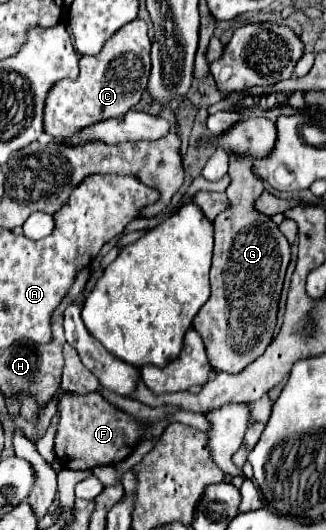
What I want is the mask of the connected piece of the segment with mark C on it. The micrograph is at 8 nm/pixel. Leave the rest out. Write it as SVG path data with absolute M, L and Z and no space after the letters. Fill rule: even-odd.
M135 18L135 20L127 22L127 26L121 26L103 44L101 54L81 56L79 80L59 80L59 82L55 82L55 86L51 86L51 90L47 94L47 104L43 110L43 130L51 138L67 138L67 136L83 130L83 126L91 126L91 124L107 120L107 118L123 118L123 114L127 114L127 110L131 110L141 100L141 96L147 88L147 80L149 80L149 72L151 72L149 50L151 50L151 40L147 36L147 24L141 18Z

